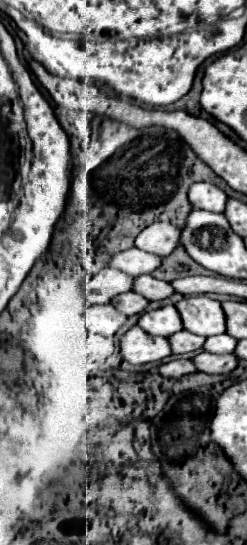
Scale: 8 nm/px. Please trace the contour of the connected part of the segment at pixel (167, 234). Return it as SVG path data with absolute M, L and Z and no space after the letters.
M154 222L148 228L144 228L136 238L136 248L168 256L180 242L180 228L172 222Z

